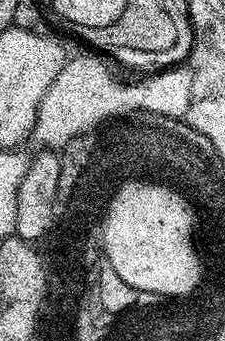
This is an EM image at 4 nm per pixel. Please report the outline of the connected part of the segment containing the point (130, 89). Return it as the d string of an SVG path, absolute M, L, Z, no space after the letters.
M88 53L78 58L70 57L66 61L59 76L55 76L51 88L47 88L47 96L43 96L39 104L31 138L32 141L42 142L42 147L65 148L78 141L84 130L93 130L108 118L121 118L124 114L137 114L140 110L144 110L146 115L155 116L155 96L149 96L149 84L143 84L143 76L132 82L120 82L105 67L101 59L104 57Z

